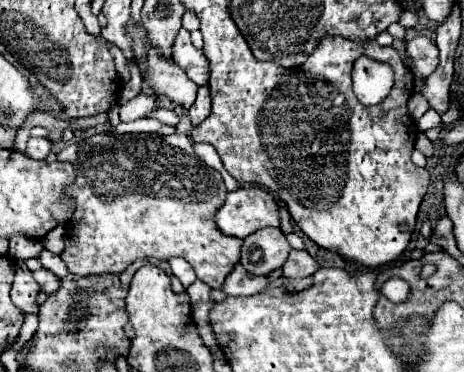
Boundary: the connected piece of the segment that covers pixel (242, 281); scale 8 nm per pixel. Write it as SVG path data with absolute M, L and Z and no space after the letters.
M240 264L234 266L234 270L228 274L228 278L222 284L222 290L228 296L254 296L260 294L268 286L268 278L248 274Z

